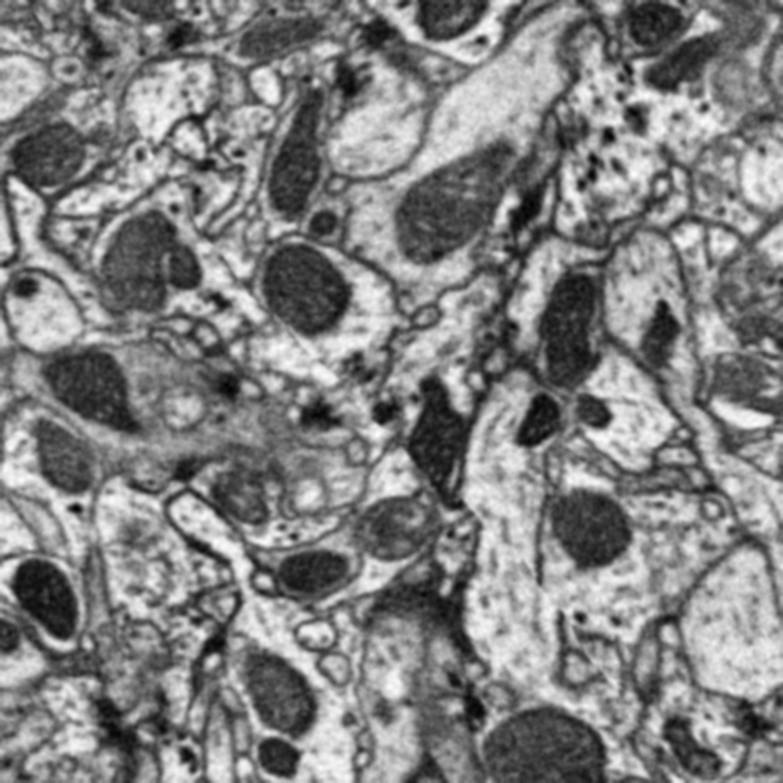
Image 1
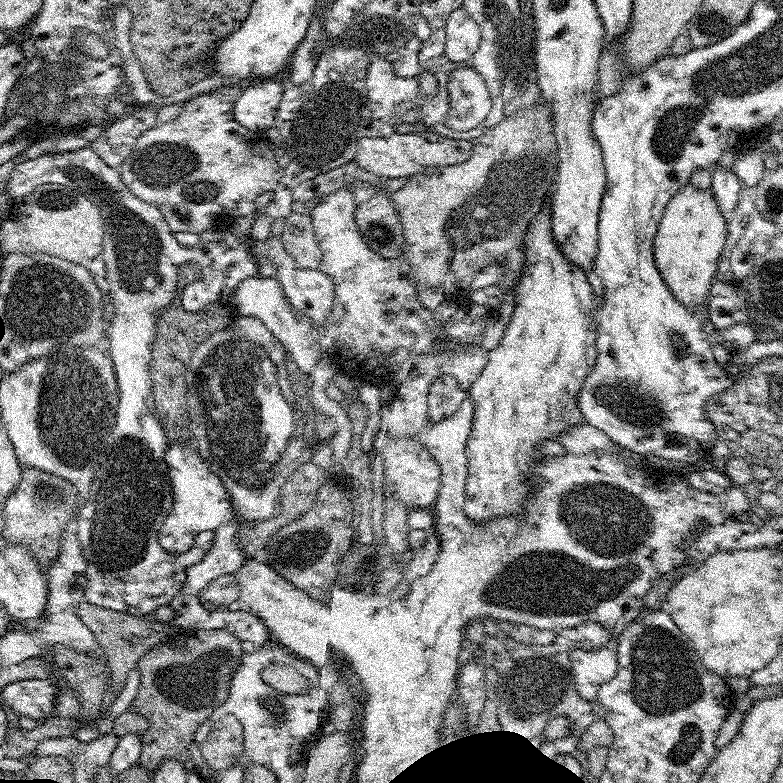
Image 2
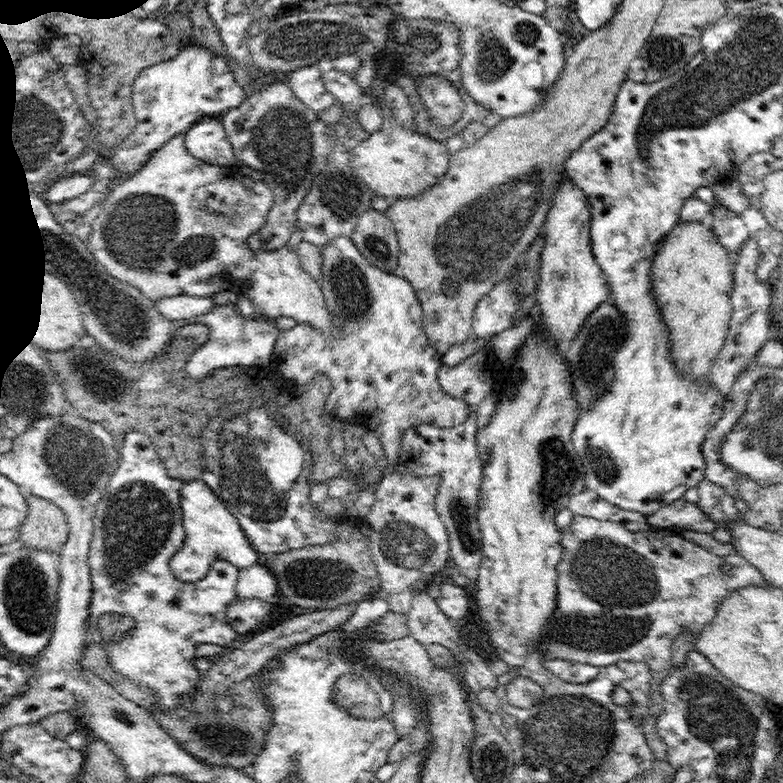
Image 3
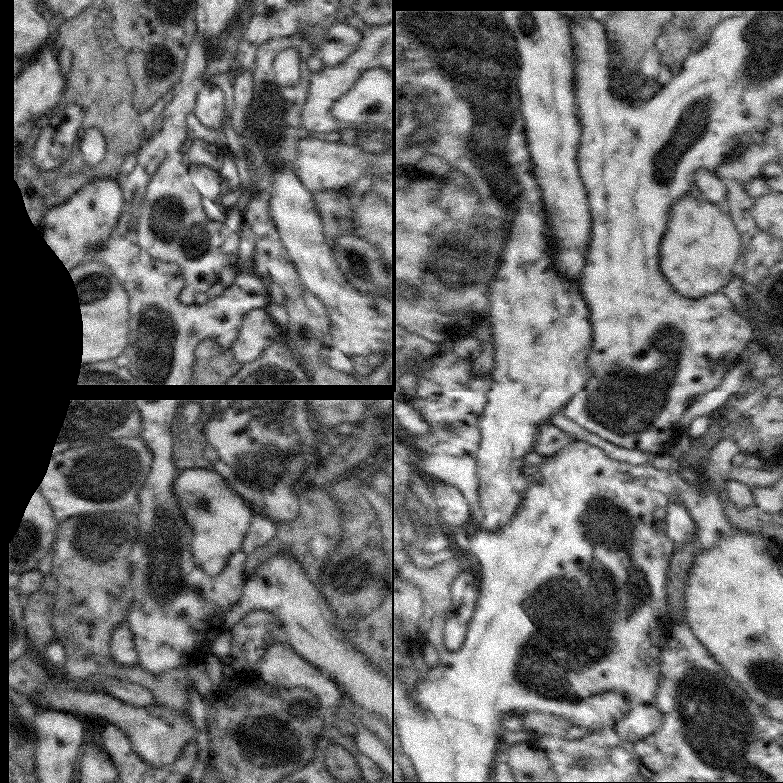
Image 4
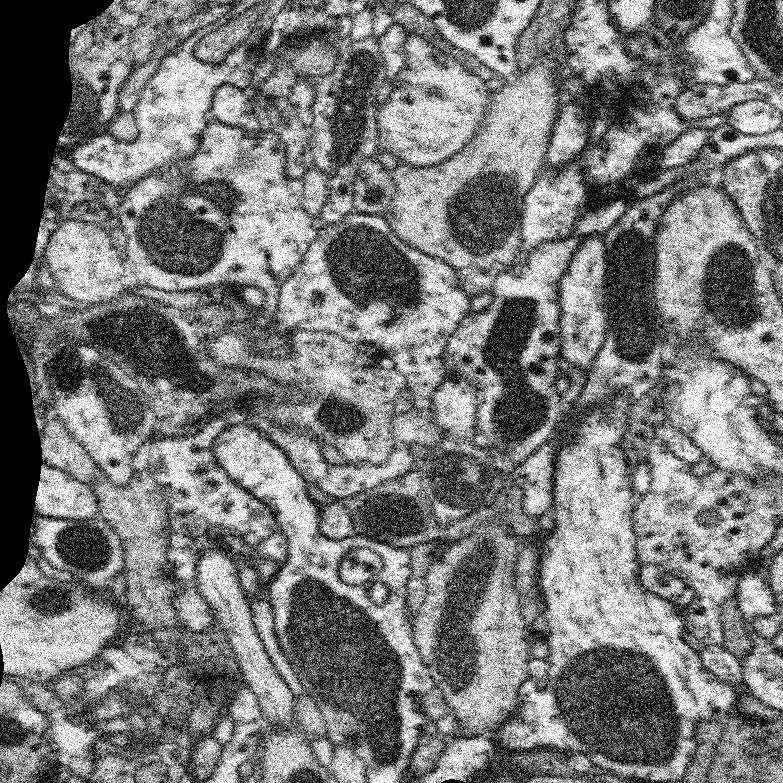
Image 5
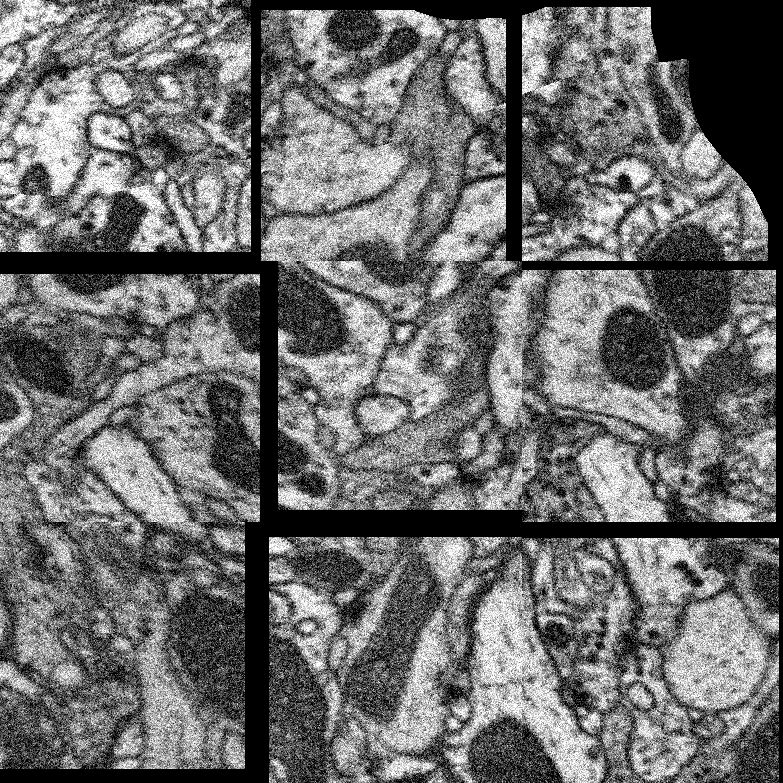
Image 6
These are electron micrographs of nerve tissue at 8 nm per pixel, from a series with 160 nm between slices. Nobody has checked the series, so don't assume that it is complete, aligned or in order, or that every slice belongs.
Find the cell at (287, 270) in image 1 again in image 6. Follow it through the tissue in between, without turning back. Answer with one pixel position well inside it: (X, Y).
(253, 329)

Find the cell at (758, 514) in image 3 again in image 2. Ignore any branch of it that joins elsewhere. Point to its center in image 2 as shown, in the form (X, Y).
(773, 452)

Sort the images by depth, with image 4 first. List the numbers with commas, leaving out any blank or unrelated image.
4, 2, 3, 1, 5, 6

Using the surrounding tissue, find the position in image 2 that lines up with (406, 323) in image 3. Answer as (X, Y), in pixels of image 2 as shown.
(397, 290)

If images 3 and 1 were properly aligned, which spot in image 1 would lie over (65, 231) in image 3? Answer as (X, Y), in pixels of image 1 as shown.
(73, 240)

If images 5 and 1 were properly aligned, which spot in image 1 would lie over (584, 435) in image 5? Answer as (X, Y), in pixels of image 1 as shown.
(502, 448)

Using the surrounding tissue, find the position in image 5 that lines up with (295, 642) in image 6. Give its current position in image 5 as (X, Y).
(367, 598)

